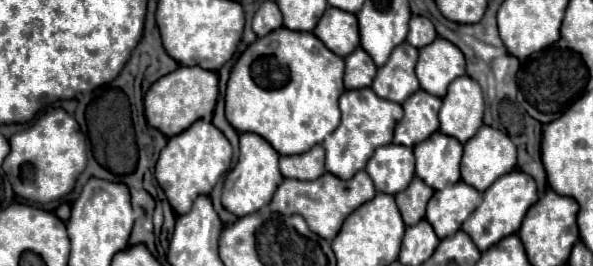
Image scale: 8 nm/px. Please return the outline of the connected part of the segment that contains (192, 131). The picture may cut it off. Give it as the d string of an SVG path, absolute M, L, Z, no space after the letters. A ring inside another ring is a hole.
M195 121L187 131L171 137L165 149L159 155L155 177L173 211L183 215L191 209L191 203L199 195L209 195L221 175L225 175L231 167L231 143L227 137L211 123Z

